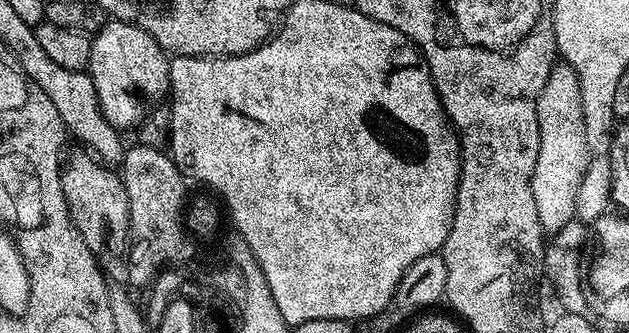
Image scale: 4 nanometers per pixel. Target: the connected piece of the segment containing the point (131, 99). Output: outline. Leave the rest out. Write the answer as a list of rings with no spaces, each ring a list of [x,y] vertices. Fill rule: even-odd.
[[[109,21],[92,39],[92,52],[87,73],[91,75],[97,101],[106,121],[117,129],[124,127],[139,128],[146,118],[144,95],[156,99],[159,95],[167,96],[169,56],[141,27],[133,23]]]

